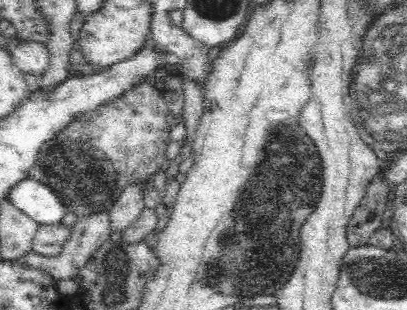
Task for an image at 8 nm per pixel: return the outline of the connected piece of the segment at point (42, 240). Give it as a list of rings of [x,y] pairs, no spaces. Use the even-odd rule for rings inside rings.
[[[60,222],[52,225],[39,225],[32,240],[32,251],[47,258],[59,256],[71,236],[71,230],[72,227]]]

